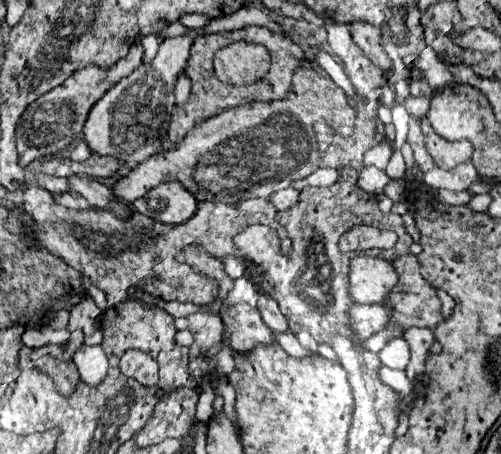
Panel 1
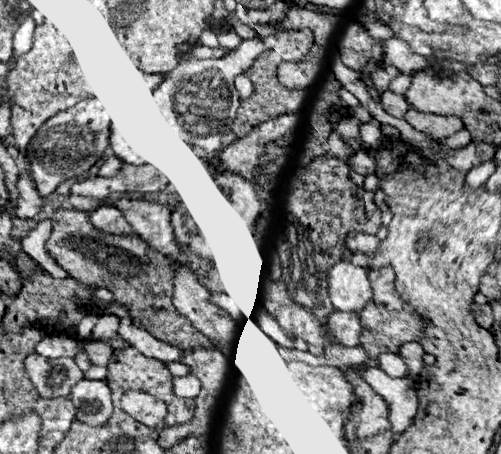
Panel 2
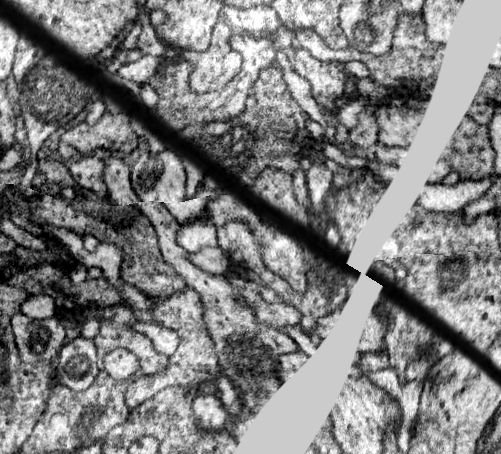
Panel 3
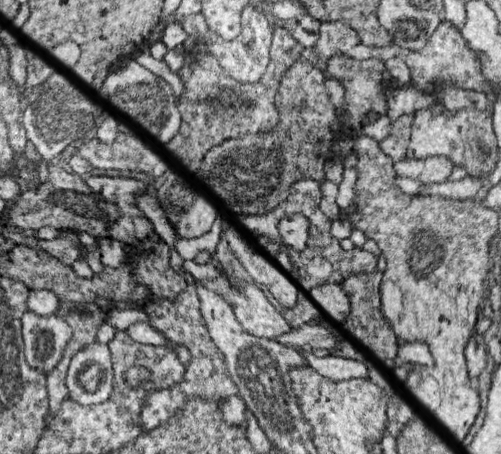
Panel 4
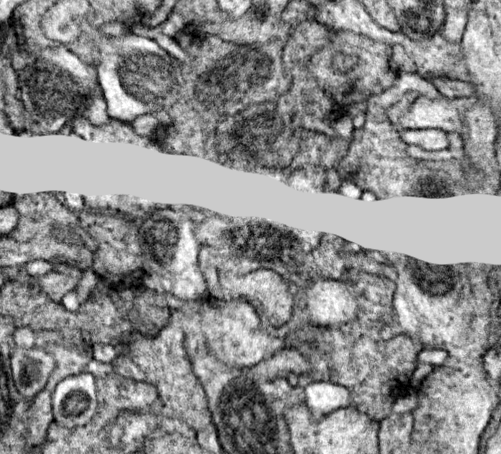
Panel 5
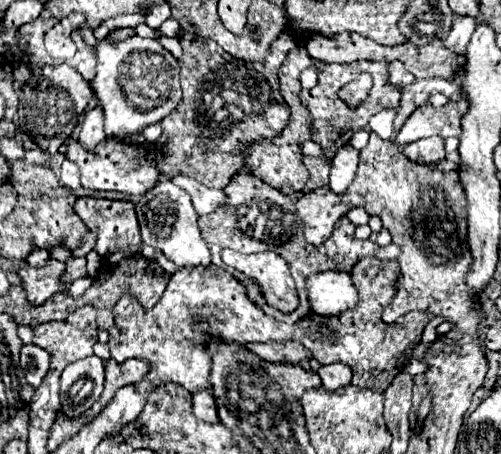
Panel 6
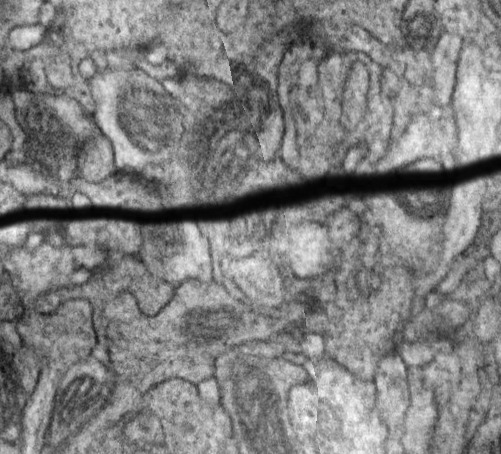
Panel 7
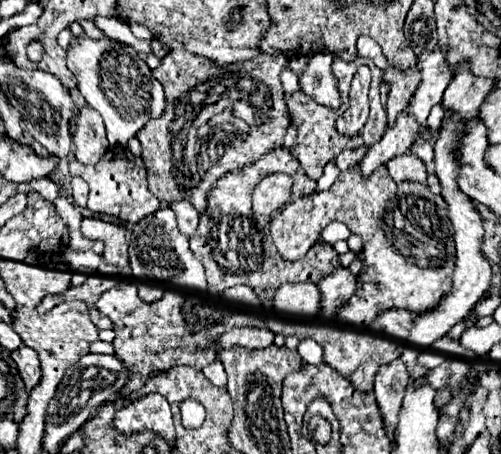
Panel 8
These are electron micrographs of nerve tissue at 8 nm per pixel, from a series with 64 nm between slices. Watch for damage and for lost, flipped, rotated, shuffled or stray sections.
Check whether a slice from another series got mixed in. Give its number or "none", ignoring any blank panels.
none

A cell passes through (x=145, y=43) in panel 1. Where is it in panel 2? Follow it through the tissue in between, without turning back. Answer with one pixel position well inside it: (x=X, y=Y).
(x=209, y=38)

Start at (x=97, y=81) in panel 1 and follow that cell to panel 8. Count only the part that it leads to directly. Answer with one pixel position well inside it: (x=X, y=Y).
(x=44, y=103)

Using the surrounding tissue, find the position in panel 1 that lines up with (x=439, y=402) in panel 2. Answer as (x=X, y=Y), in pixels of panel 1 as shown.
(x=436, y=398)

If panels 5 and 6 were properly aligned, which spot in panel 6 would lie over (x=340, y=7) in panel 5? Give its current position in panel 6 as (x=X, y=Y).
(x=334, y=40)

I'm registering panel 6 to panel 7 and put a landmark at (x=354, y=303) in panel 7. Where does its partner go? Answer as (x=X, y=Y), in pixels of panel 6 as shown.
(x=370, y=334)

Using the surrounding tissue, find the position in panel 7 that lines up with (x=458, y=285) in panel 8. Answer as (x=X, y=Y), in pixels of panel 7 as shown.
(x=445, y=234)

